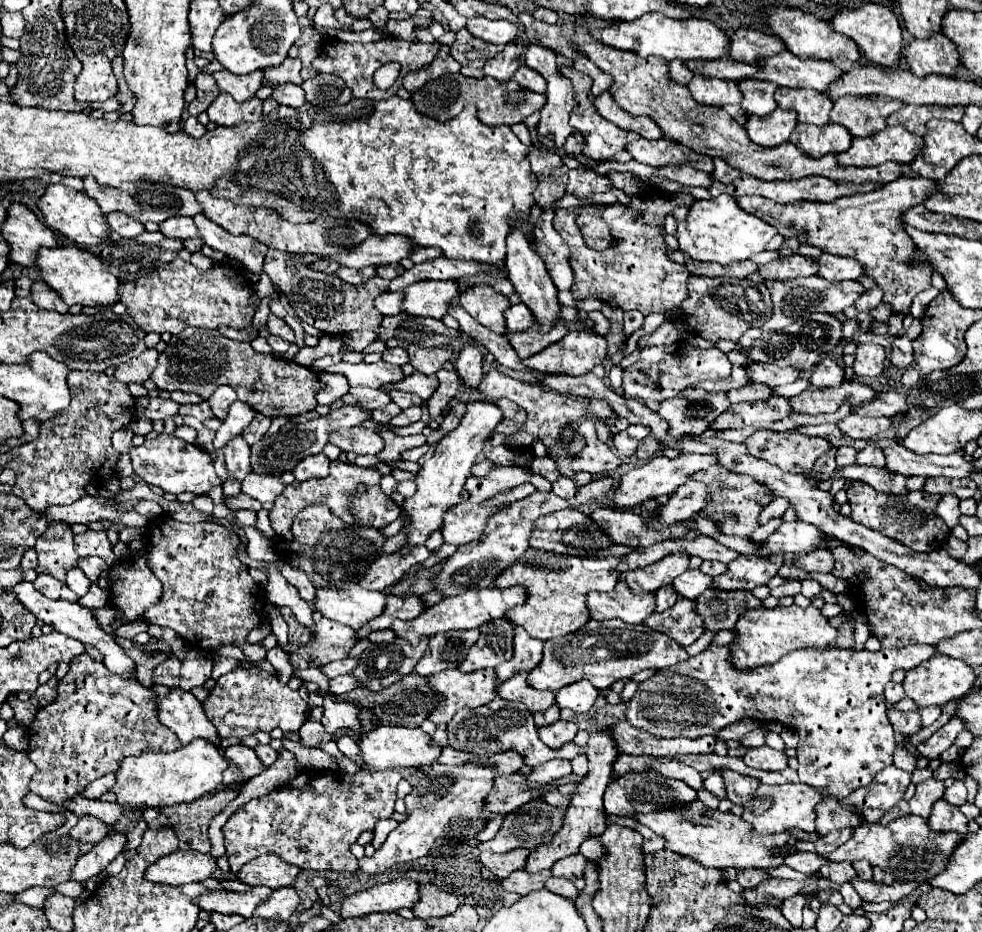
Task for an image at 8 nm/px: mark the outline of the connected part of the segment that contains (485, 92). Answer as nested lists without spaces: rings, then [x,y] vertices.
[[[446,74],[446,76],[440,76],[436,80],[426,82],[422,88],[412,92],[412,102],[420,114],[434,118],[434,120],[444,120],[444,122],[458,116],[462,112],[462,108],[466,106],[466,102],[470,102],[478,108],[478,118],[484,124],[488,124],[488,126],[500,126],[500,124],[512,126],[512,124],[524,122],[526,116],[540,110],[546,104],[546,96],[534,94],[526,88],[520,88],[518,82],[514,82],[514,80],[498,82],[496,78],[488,78],[488,76],[476,80],[476,78],[466,78],[462,74]]]

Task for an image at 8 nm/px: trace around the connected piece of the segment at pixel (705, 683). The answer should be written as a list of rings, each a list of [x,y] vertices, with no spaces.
[[[926,644],[906,646],[900,650],[880,648],[876,652],[840,648],[796,650],[782,658],[782,662],[742,672],[732,666],[730,650],[726,646],[708,646],[698,656],[678,662],[678,666],[660,670],[652,678],[644,680],[640,690],[626,704],[626,720],[636,728],[664,738],[700,738],[706,734],[716,734],[720,728],[744,718],[752,718],[762,724],[780,722],[782,726],[800,734],[796,750],[796,758],[800,762],[800,782],[822,788],[822,792],[830,798],[846,798],[856,788],[868,786],[876,772],[892,764],[896,742],[884,704],[884,686],[892,678],[892,672],[902,666],[918,666],[918,662],[924,662],[934,654],[934,646]]]

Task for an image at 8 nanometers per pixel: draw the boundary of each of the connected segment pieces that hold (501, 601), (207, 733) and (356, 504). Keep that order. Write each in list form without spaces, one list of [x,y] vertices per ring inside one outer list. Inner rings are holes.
[[[514,586],[514,588],[506,588],[506,590],[498,590],[498,588],[474,588],[468,590],[460,596],[452,596],[452,598],[444,598],[438,604],[434,604],[432,608],[428,608],[426,612],[422,612],[418,618],[414,620],[398,620],[392,622],[392,632],[406,640],[408,644],[416,646],[420,642],[422,636],[434,636],[438,632],[448,632],[448,630],[472,630],[478,628],[480,624],[494,620],[494,618],[502,618],[510,608],[518,606],[526,602],[526,588],[522,586]]]
[[[172,688],[168,696],[156,696],[156,700],[160,722],[168,726],[182,744],[190,744],[194,738],[206,738],[220,748],[220,738],[214,726],[210,726],[210,720],[202,714],[202,704],[190,692]]]
[[[334,460],[330,464],[330,474],[326,478],[314,478],[314,480],[306,480],[306,482],[292,482],[284,488],[284,492],[280,494],[280,498],[274,502],[274,508],[270,510],[270,522],[276,534],[282,534],[282,538],[291,540],[293,534],[291,532],[292,520],[294,516],[304,510],[310,504],[326,504],[334,516],[338,516],[340,520],[344,520],[346,524],[352,526],[370,526],[370,528],[384,528],[390,522],[394,522],[398,518],[398,510],[400,506],[396,502],[392,502],[378,486],[380,482],[380,472],[372,470],[372,468],[358,468],[356,464],[340,464],[340,460]],[[358,484],[366,486],[366,492],[358,492]]]

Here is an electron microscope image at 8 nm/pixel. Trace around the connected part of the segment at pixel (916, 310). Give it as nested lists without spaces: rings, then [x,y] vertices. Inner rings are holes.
[[[931,286],[927,290],[924,290],[917,294],[910,307],[910,313],[913,315],[914,318],[922,318],[924,316],[925,309],[927,308],[928,304],[941,294],[943,290],[938,290]]]

